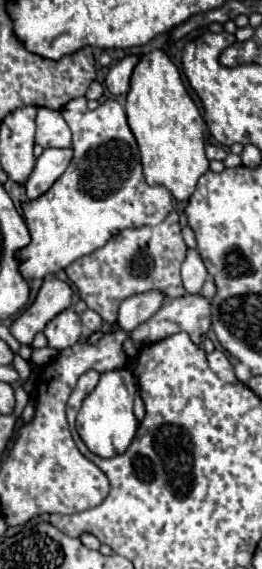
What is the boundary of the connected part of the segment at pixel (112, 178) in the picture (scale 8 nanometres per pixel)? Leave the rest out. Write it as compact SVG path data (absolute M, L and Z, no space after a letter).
M80 96L62 108L62 116L72 130L74 158L46 194L22 204L32 240L16 252L16 258L26 280L56 274L74 260L102 248L120 230L160 224L174 210L172 194L164 186L146 184L136 138L128 128L124 108L116 100L88 110Z

